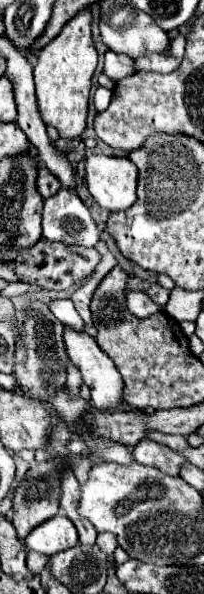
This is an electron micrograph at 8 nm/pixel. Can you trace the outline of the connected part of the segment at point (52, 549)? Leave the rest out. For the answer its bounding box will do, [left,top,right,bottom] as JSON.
[25,515,79,557]

